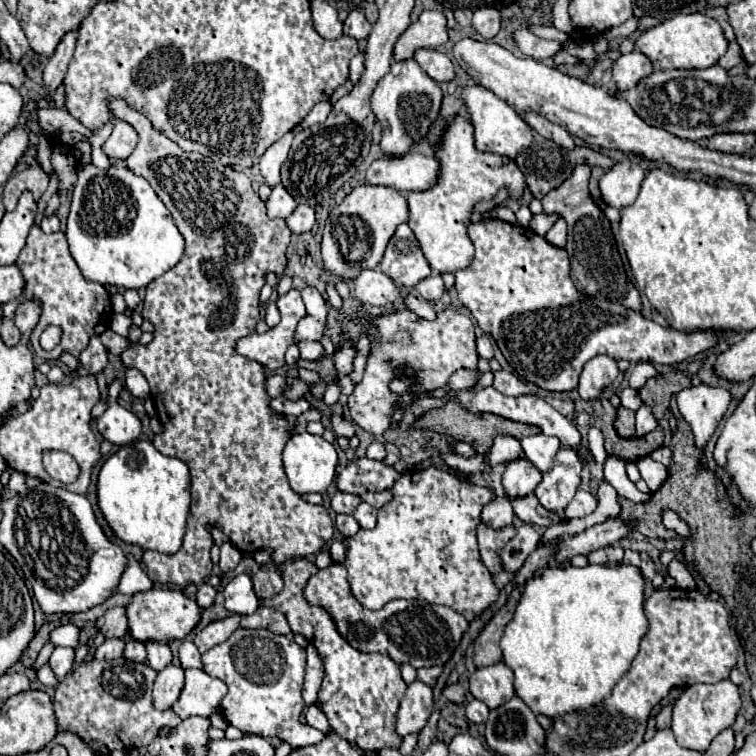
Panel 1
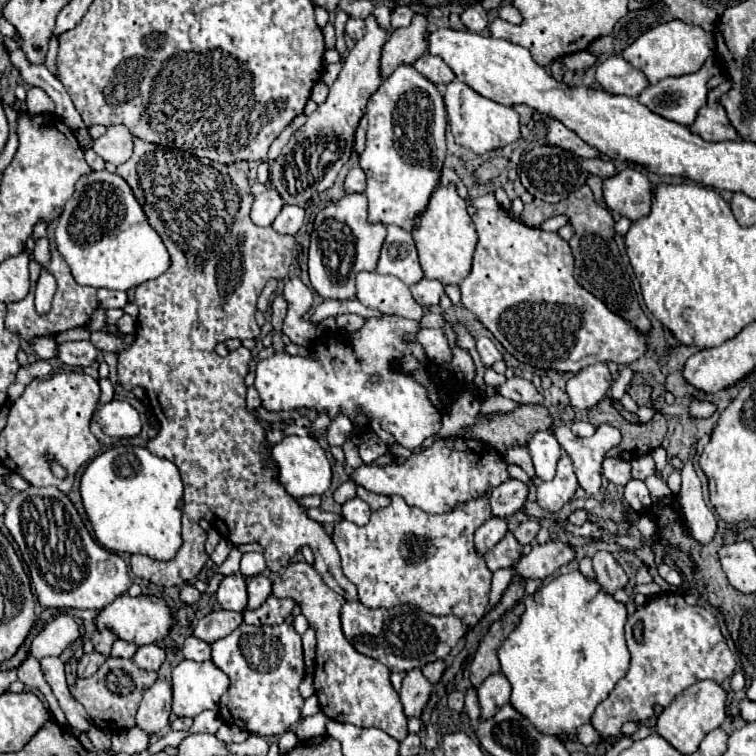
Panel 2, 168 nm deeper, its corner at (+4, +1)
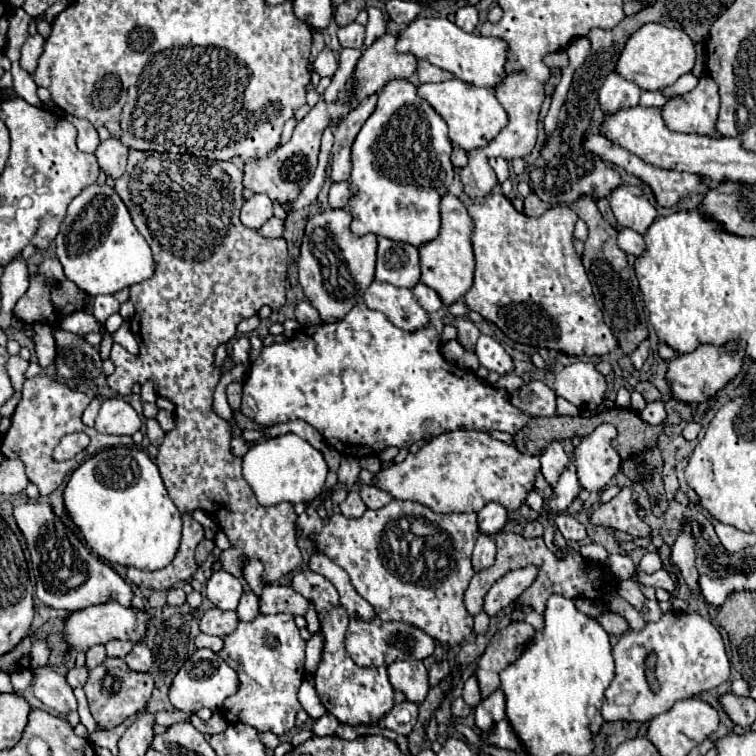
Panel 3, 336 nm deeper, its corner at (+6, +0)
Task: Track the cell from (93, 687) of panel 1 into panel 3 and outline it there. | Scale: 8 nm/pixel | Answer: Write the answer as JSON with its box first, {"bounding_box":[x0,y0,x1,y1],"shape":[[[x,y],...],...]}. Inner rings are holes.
{"bounding_box":[84,657,154,731],"shape":[[[108,657],[104,663],[100,663],[96,669],[88,673],[88,681],[84,685],[92,717],[96,721],[96,729],[98,731],[112,729],[120,725],[126,717],[142,711],[152,695],[152,689],[154,689],[154,679],[148,673],[130,671],[122,659]]]}

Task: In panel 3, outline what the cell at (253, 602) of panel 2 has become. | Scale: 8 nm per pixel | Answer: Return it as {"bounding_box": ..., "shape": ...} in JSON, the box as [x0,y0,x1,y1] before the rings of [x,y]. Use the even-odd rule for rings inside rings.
{"bounding_box":[236,593,258,623],"shape":[[[244,593],[238,607],[236,607],[236,615],[238,615],[238,621],[242,623],[248,623],[248,621],[254,621],[256,615],[258,615],[258,597],[254,593]]]}

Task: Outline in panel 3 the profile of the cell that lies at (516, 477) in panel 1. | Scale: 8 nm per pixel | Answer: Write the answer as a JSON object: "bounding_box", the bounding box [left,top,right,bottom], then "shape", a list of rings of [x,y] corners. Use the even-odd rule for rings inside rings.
{"bounding_box":[478,503,508,535],"shape":[[[488,503],[478,511],[478,531],[484,535],[496,535],[506,525],[508,511],[500,503]]]}

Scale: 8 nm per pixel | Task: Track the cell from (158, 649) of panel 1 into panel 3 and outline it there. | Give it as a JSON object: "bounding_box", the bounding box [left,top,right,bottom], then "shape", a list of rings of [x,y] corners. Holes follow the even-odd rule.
{"bounding_box":[124,643,152,673],"shape":[[[136,643],[132,647],[132,651],[124,657],[126,665],[132,669],[132,671],[140,671],[140,673],[146,673],[150,667],[152,667],[152,653],[150,649],[144,645],[144,643]]]}

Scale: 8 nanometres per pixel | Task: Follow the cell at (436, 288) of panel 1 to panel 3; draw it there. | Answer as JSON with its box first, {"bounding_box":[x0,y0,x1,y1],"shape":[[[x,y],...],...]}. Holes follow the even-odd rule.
{"bounding_box":[412,283,442,313],"shape":[[[418,283],[416,287],[412,287],[412,293],[414,293],[416,301],[422,305],[422,309],[428,311],[428,313],[434,313],[434,311],[438,311],[442,307],[442,301],[440,301],[438,293],[434,289],[426,287],[424,283]]]}

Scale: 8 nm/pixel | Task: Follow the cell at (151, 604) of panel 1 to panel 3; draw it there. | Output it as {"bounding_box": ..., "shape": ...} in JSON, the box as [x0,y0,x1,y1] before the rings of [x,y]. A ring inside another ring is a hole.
{"bounding_box":[64,601,148,651],"shape":[[[116,601],[86,607],[82,611],[72,611],[64,619],[64,643],[74,647],[76,651],[88,651],[92,645],[98,643],[108,643],[110,639],[124,639],[124,641],[142,641],[146,635],[146,625],[148,625],[148,613],[136,611],[132,607],[122,607],[116,605]]]}

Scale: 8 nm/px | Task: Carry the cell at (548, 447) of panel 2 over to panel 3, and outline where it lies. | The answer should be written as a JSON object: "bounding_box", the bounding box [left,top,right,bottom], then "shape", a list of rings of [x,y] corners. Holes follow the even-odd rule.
{"bounding_box":[540,441,568,487],"shape":[[[552,441],[552,445],[546,447],[546,451],[540,455],[540,463],[542,463],[542,475],[546,477],[546,481],[554,487],[556,481],[560,479],[562,471],[568,467],[568,455],[564,451],[564,447],[558,441]]]}

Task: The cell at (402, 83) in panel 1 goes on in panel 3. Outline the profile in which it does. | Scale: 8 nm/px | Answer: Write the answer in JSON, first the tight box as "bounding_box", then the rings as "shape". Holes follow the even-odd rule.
{"bounding_box":[348,79,454,247],"shape":[[[408,79],[388,81],[378,97],[378,105],[352,145],[352,175],[348,179],[352,197],[348,211],[352,215],[350,229],[354,235],[374,233],[392,241],[410,243],[420,247],[440,233],[440,199],[454,179],[454,165],[450,161],[452,143],[448,139],[446,121],[416,93],[416,85]]]}

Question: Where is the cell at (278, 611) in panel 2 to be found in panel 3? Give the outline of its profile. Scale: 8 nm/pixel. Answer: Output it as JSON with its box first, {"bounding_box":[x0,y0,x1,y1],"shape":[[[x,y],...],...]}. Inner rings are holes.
{"bounding_box":[260,583,308,615],"shape":[[[270,583],[264,587],[260,595],[260,613],[264,615],[276,615],[276,613],[306,615],[306,611],[308,601],[288,585]]]}

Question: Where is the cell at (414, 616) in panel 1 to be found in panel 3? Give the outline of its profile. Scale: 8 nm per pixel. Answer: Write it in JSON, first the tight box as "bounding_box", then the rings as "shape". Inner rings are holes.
{"bounding_box":[346,619,436,667],"shape":[[[372,619],[372,621],[350,621],[348,631],[346,631],[346,651],[352,657],[352,661],[360,667],[386,667],[396,659],[426,659],[432,655],[436,641],[428,637],[424,631],[406,625],[406,623],[394,623],[394,621],[382,621],[382,619]]]}

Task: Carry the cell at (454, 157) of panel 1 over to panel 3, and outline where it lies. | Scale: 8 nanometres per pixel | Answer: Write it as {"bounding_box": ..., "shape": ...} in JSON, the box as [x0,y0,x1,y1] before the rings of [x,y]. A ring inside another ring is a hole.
{"bounding_box":[420,193,474,307],"shape":[[[446,193],[442,197],[442,229],[440,235],[420,247],[420,267],[422,267],[422,283],[434,289],[442,303],[448,307],[462,299],[466,291],[472,287],[472,277],[474,277],[474,253],[472,253],[472,219],[466,211],[466,207],[456,199],[454,195]]]}

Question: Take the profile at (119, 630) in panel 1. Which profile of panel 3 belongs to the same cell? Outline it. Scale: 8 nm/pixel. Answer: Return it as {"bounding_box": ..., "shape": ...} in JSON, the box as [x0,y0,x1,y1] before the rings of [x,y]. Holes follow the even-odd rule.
{"bounding_box":[86,645,106,669],"shape":[[[94,645],[86,651],[86,669],[94,669],[96,665],[100,665],[106,659],[106,649],[104,645]]]}

